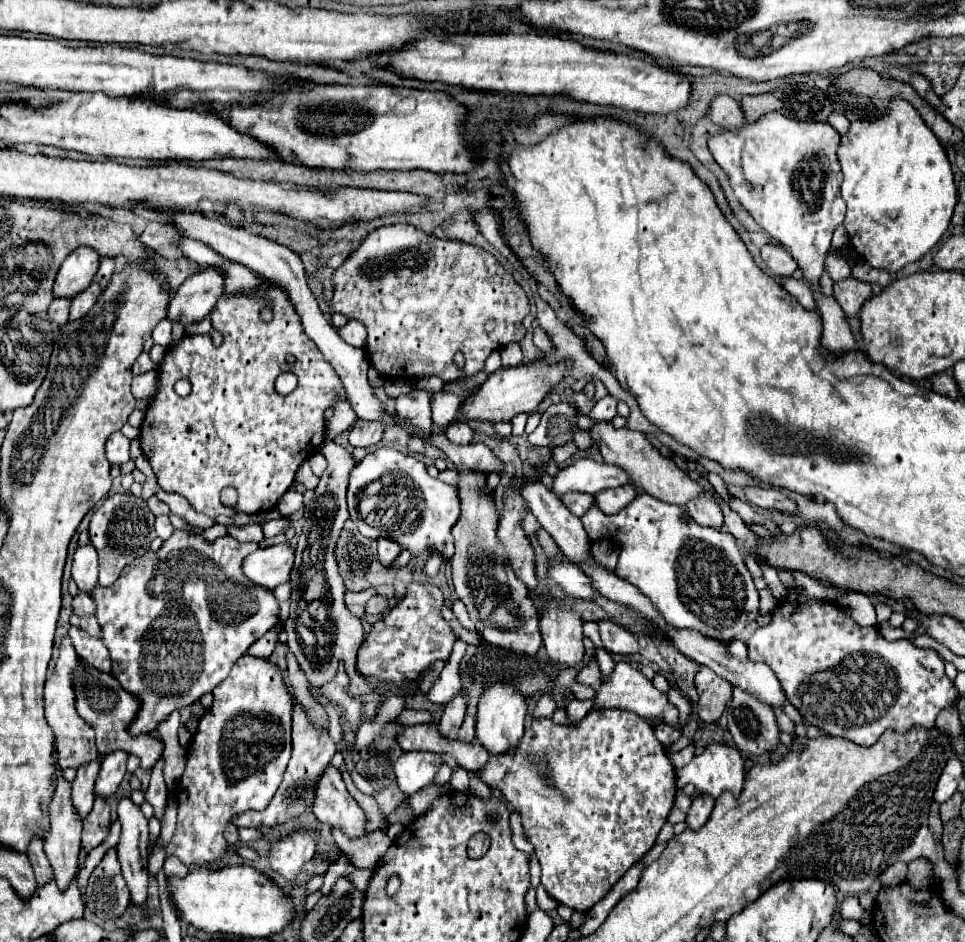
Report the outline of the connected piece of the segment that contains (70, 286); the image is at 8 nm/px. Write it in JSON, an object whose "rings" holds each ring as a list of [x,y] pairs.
{"rings":[[[79,246],[65,258],[53,284],[53,298],[73,300],[93,282],[99,268],[99,254],[93,248]]]}

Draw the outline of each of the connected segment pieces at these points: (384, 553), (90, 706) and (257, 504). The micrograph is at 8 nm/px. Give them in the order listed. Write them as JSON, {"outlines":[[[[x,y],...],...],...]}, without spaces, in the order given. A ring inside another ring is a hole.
{"outlines":[[[[379,538],[379,562],[383,566],[389,566],[397,556],[399,556],[401,548],[397,542],[387,540],[387,538]]],[[[79,662],[75,674],[75,690],[77,690],[77,712],[85,722],[89,722],[95,730],[97,750],[101,756],[107,756],[115,750],[125,750],[127,754],[135,754],[141,760],[143,770],[151,770],[155,762],[163,756],[163,742],[153,734],[129,734],[129,722],[137,718],[137,710],[141,710],[141,698],[129,694],[113,674],[103,674],[91,668],[87,662]]],[[[267,284],[267,294],[275,312],[271,322],[259,322],[253,314],[239,314],[239,312],[259,312],[263,302],[257,296],[223,294],[213,312],[237,312],[237,314],[219,316],[211,322],[213,330],[221,332],[223,336],[221,346],[213,344],[211,334],[203,334],[203,336],[183,338],[173,348],[167,348],[167,354],[159,366],[159,386],[141,426],[141,448],[157,474],[159,486],[165,492],[175,492],[185,496],[197,512],[203,512],[211,518],[219,514],[229,516],[233,510],[247,514],[273,510],[281,500],[281,496],[291,488],[301,462],[309,458],[313,452],[317,452],[321,442],[325,440],[323,412],[333,404],[337,396],[345,396],[345,390],[333,366],[325,362],[313,340],[303,332],[299,314],[291,306],[287,294],[273,284]],[[287,356],[295,356],[295,364],[289,364]],[[283,372],[293,372],[299,378],[297,388],[287,396],[275,390],[275,380]],[[177,380],[191,382],[189,396],[181,398],[179,394],[175,394],[173,384]],[[227,486],[235,488],[239,494],[237,506],[233,510],[223,506],[221,502],[221,492]]]]}

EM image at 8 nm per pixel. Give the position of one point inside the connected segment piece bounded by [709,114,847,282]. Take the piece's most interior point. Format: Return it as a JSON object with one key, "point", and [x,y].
{"point":[785,173]}

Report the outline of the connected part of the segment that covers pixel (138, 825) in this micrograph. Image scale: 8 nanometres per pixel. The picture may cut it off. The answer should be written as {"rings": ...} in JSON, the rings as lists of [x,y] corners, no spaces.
{"rings":[[[121,798],[117,804],[117,818],[121,822],[121,836],[117,844],[123,878],[131,892],[135,906],[143,906],[147,900],[149,872],[147,872],[147,844],[149,828],[141,808],[131,798]]]}

